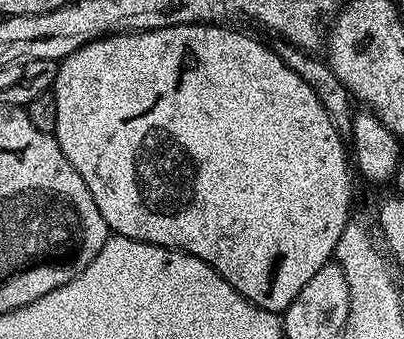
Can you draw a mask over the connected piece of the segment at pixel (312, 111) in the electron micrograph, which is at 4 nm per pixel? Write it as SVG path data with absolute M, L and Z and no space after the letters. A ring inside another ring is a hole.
M219 23L161 27L157 31L145 31L144 33L114 33L111 37L102 37L96 41L90 41L87 45L82 45L77 51L73 51L73 55L69 55L64 61L58 62L55 70L53 94L57 105L57 121L53 136L55 142L61 147L65 159L69 159L69 163L73 163L77 175L81 175L81 179L85 179L85 183L105 219L108 230L112 234L144 241L150 245L160 245L166 249L180 249L182 253L193 255L197 259L212 265L242 297L249 299L257 307L261 307L270 313L282 314L293 303L293 299L297 299L301 287L305 287L305 283L309 283L309 279L313 279L313 275L317 275L317 271L321 271L321 267L328 265L334 258L337 241L341 239L343 232L349 228L347 216L351 213L351 173L353 177L353 165L349 160L349 149L345 144L344 134L333 123L329 111L325 111L325 107L321 107L321 99L317 99L317 95L313 95L313 87L309 87L309 83L305 83L305 79L301 79L301 75L294 73L284 63L278 52L274 53L269 46L262 45L257 38L250 37L247 33L238 33L235 29L222 29L223 27Z

